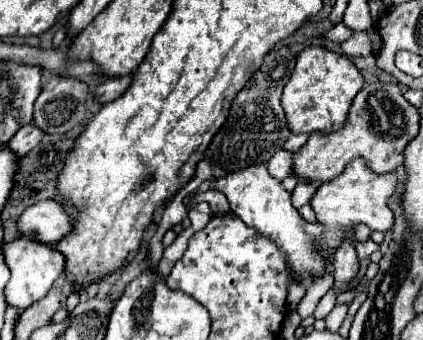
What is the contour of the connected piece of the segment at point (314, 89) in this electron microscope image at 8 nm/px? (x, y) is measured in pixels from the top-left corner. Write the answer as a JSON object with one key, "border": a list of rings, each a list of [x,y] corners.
{"border":[[[308,47],[296,57],[296,67],[282,93],[282,107],[292,133],[332,133],[346,123],[352,99],[362,89],[364,77],[356,65],[324,47]]]}

